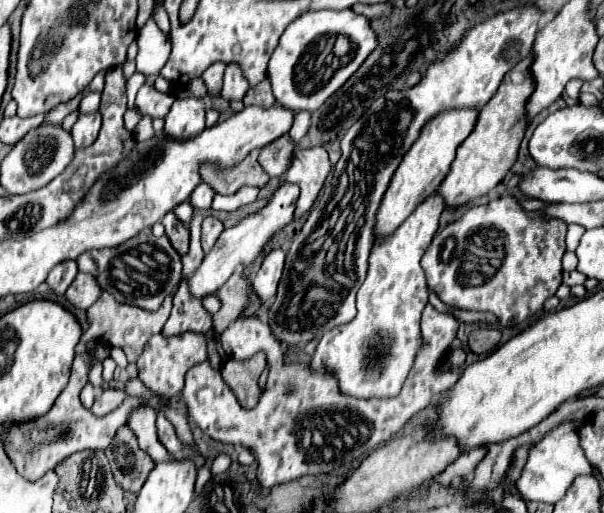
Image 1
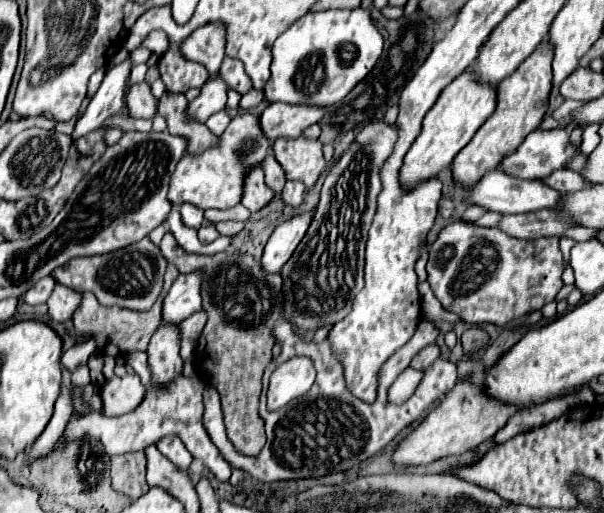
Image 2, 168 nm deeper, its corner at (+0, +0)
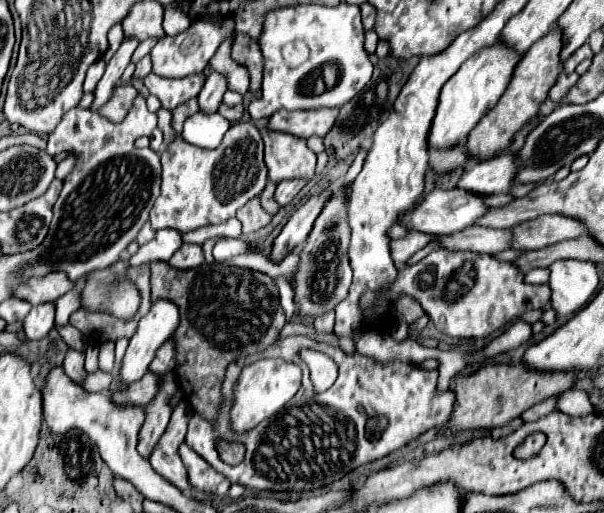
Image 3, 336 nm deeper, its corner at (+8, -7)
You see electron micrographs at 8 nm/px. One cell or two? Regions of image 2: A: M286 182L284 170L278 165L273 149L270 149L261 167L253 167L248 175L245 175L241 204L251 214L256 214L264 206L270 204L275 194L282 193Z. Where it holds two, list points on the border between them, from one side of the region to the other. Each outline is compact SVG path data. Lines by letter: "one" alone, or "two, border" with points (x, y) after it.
A: two, border (261, 167), (264, 182), (275, 193)

